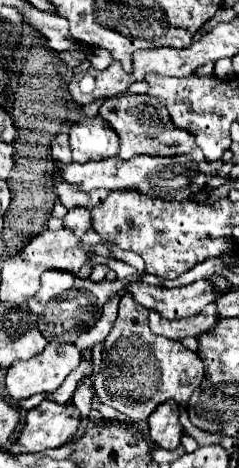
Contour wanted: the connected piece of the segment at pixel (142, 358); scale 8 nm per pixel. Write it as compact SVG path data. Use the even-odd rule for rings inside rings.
M124 293L118 305L118 319L106 337L104 353L102 353L102 369L96 375L96 393L102 403L114 407L116 411L124 413L134 423L144 423L150 417L150 411L158 407L158 403L164 403L166 399L174 399L180 407L188 403L194 389L202 383L204 365L198 353L186 349L180 341L170 341L166 337L158 337L148 327L148 309L142 307L132 299L130 293Z

